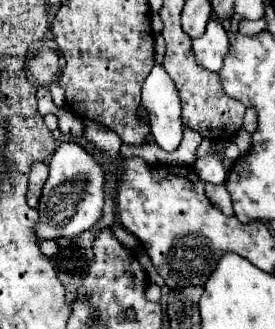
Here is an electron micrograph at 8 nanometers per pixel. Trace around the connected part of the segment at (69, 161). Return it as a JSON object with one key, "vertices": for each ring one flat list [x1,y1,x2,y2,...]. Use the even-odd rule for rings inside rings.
{"vertices":[[62,143,52,159,50,159,50,177,42,189,42,197,38,201,40,239,58,239,58,237,74,237,86,229,90,229,102,213,104,207,104,187,106,187,106,171,104,165,96,161,82,145,78,143]]}

